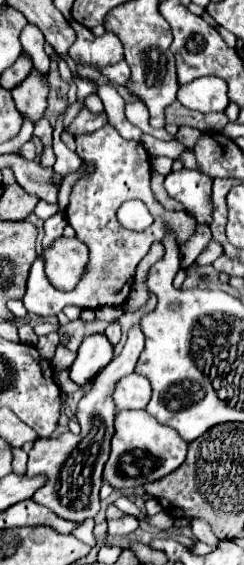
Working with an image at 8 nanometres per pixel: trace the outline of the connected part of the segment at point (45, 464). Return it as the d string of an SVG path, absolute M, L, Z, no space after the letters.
M132 326L128 332L128 340L120 352L90 384L88 392L82 396L78 402L76 417L82 426L80 434L64 432L56 438L48 440L36 440L32 450L28 452L28 472L26 476L36 476L44 474L48 482L36 490L32 496L34 502L50 508L56 516L72 522L82 522L86 518L94 518L100 512L100 486L102 486L102 468L104 462L108 460L110 452L110 440L114 434L114 402L112 402L112 392L114 384L122 378L134 372L136 360L144 348L144 334L140 326Z

